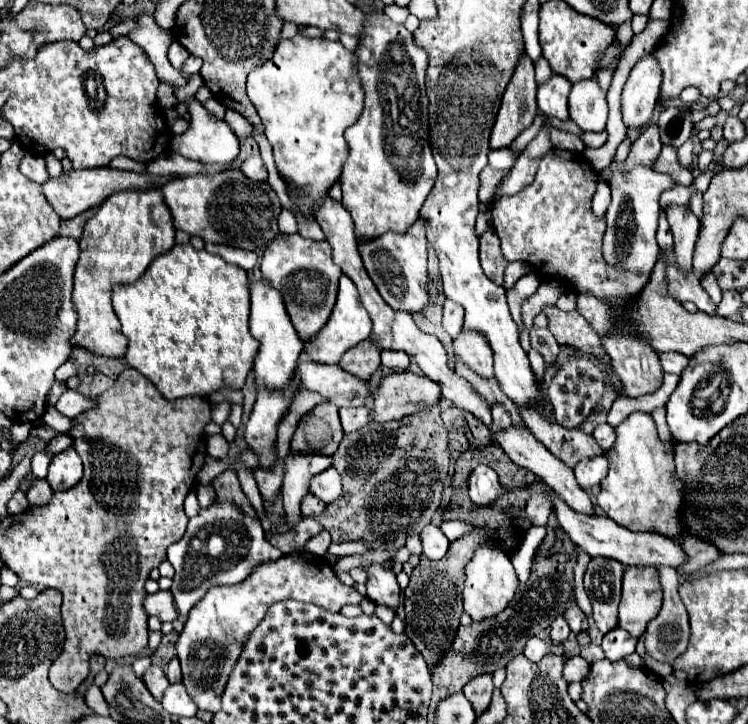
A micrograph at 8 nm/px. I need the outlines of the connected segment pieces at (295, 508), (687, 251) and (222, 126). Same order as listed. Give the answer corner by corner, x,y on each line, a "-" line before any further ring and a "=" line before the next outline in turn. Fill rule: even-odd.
320,453
288,455
284,459
284,485
280,489
280,495
284,499
284,513
290,529
300,521
300,501
308,493
310,479
330,465
332,457
=
670,205
666,209
666,215
674,235
676,263
680,263
680,271
692,271
692,251
696,245
700,223
690,209
684,209
678,205
=
194,97
186,99
186,105
188,105
188,113
190,113
190,129
172,139
172,143
170,143
172,151
180,153
182,157
198,159
198,161
204,161
204,163
230,163
230,161
234,161
238,157
240,145
238,145
238,137
226,125
226,121
214,117

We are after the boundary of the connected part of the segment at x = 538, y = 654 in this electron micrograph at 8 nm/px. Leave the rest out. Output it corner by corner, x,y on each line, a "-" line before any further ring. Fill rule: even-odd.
532,637
532,639
528,639
528,643
526,643
524,655
526,655
528,661
536,663
536,661
540,661
548,651
550,651
550,645
548,645
548,643
540,641
538,637

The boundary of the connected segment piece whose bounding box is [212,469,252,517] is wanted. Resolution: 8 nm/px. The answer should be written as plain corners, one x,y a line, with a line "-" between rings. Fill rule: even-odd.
230,469
220,473
214,481
212,487
216,491
216,501
232,501
244,515
252,517
252,505
248,501
248,497
244,495
237,474

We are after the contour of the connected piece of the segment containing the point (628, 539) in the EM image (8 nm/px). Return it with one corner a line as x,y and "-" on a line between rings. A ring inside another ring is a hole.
554,495
554,509
558,515
558,523
560,527
570,535
570,539
582,547
584,551
588,551
592,557
596,555
604,555
604,557
612,557
616,561
620,561
622,565
668,565
668,567
680,567
680,563
686,563
686,555
684,549
680,547
680,543
674,543
672,539
666,539
664,535
656,535
656,533
634,533
628,531
626,527
620,527
618,523
614,523
612,519
608,519
606,515
596,515
596,519
592,519
592,515
580,515
576,511
572,511
564,501
560,501
558,495

